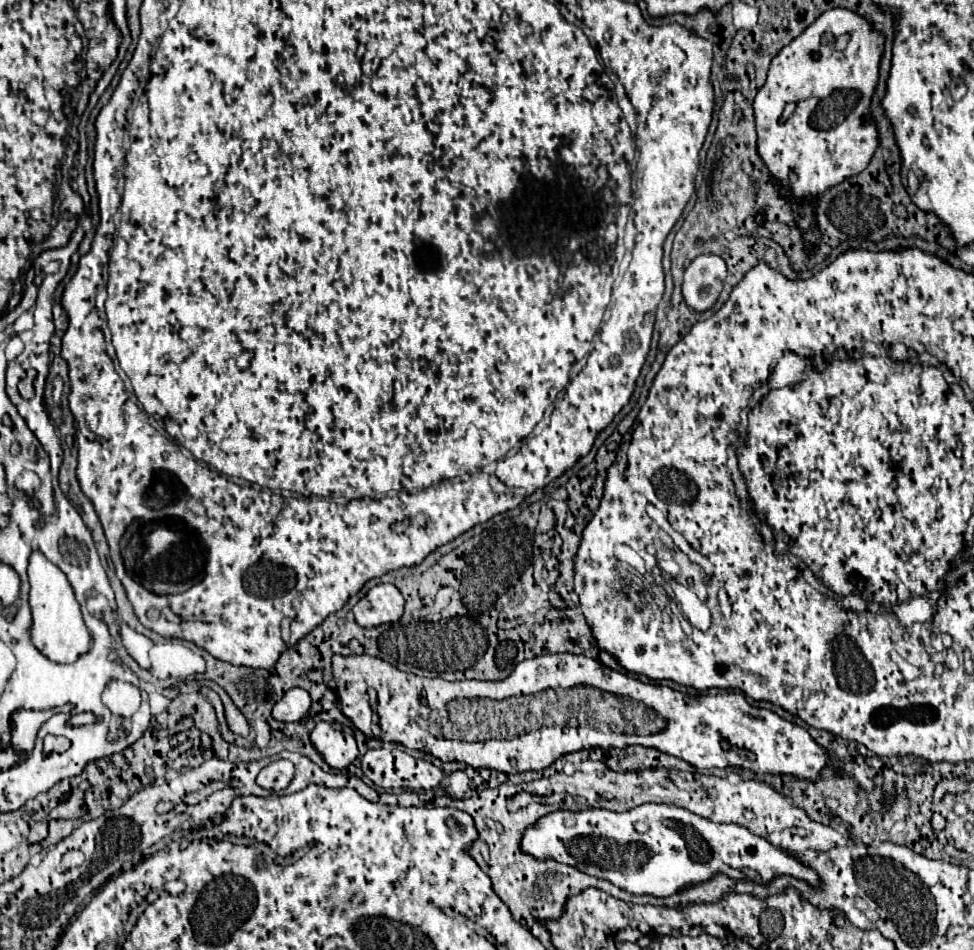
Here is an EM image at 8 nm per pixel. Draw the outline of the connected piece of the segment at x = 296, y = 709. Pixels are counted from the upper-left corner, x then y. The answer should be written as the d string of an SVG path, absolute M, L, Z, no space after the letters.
M293 688L275 704L273 718L281 722L297 722L309 710L309 694L301 688Z

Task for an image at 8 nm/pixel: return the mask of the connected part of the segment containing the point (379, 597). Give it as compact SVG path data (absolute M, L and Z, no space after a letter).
M377 584L353 606L353 616L363 628L397 622L403 616L403 604L403 594L393 584Z

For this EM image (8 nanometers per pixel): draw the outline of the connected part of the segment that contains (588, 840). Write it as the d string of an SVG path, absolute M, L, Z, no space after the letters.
M641 804L627 812L589 808L581 812L557 810L541 816L523 832L521 852L537 860L555 860L589 876L605 878L631 894L671 896L687 884L705 882L717 872L735 880L767 884L777 874L819 884L817 874L737 824L717 824L673 804Z

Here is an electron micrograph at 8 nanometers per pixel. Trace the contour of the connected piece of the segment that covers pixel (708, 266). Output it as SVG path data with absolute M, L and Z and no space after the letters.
M713 254L695 258L685 270L681 288L687 306L697 314L709 310L717 302L723 290L725 276L727 276L727 266L723 258Z

